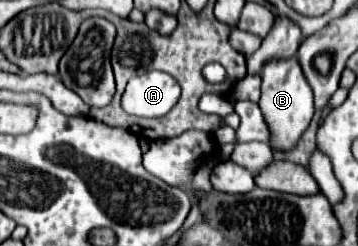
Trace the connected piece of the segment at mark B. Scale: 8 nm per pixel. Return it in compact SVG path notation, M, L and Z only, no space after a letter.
M297 58L289 60L271 60L261 70L261 98L259 108L265 118L265 124L269 128L269 146L277 152L289 152L297 146L301 134L307 130L311 118L313 118L313 92L307 84L303 70L299 68Z

